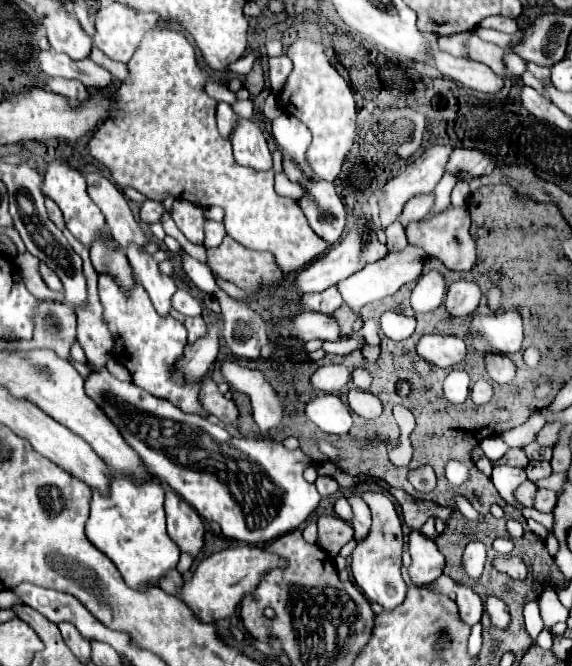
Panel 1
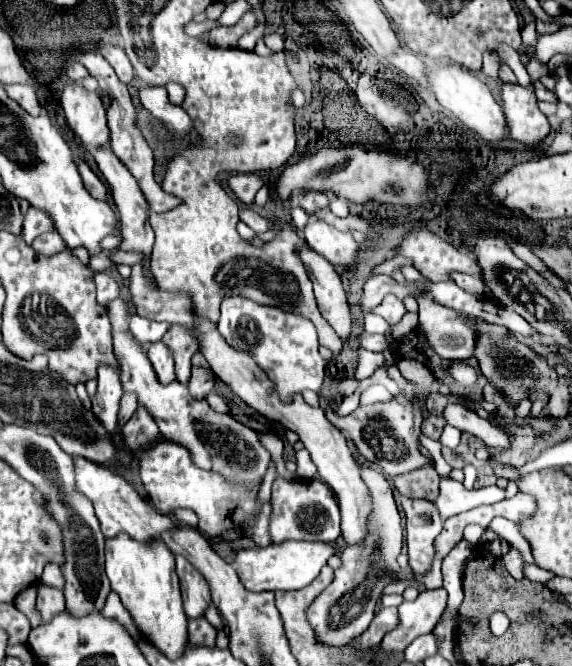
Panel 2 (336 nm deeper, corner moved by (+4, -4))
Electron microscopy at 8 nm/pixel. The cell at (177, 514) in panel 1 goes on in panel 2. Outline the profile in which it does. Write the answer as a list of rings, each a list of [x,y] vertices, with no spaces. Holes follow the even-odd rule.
[[[176,556],[176,572],[180,576],[180,590],[184,600],[184,612],[188,618],[198,618],[210,604],[210,588],[204,576],[184,560],[184,556]]]

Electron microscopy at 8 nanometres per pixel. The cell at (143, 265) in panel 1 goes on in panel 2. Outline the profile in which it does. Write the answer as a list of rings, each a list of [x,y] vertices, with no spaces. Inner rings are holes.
[[[162,340],[148,346],[148,358],[150,358],[150,362],[154,366],[154,372],[156,372],[156,376],[162,384],[170,384],[172,380],[176,380],[172,354],[168,352],[168,346]]]

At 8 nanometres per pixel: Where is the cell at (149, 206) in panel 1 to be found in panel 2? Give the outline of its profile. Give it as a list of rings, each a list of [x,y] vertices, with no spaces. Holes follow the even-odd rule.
[[[84,160],[78,162],[78,170],[80,170],[80,176],[82,176],[84,186],[88,188],[88,192],[90,192],[96,200],[108,200],[108,190],[106,190],[106,186],[104,186],[104,182],[90,170],[90,166],[88,166]]]

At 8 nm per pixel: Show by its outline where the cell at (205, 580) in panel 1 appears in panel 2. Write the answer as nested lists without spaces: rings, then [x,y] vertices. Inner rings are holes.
[[[284,542],[284,544],[270,544],[270,546],[256,546],[252,550],[240,550],[234,558],[236,572],[240,576],[240,582],[244,588],[252,592],[264,592],[264,590],[300,590],[314,582],[314,578],[320,574],[326,560],[334,554],[332,544],[324,542]]]

